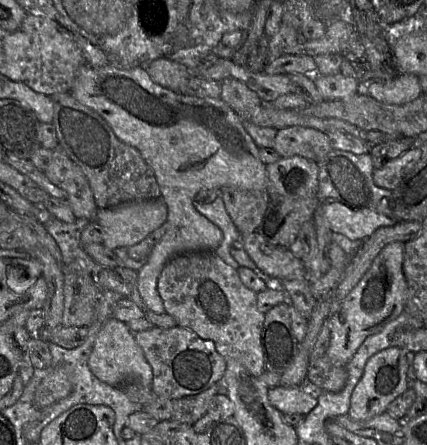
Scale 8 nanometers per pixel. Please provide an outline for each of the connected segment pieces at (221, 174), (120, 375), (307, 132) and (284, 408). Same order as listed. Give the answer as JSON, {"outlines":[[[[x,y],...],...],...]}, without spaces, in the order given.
{"outlines":[[[[84,63],[76,73],[70,94],[98,113],[120,141],[135,148],[155,176],[160,197],[167,207],[167,218],[163,224],[165,233],[137,271],[137,290],[148,310],[166,313],[157,291],[157,280],[165,264],[181,253],[213,252],[222,242],[221,230],[195,210],[195,195],[202,189],[221,190],[227,187],[268,193],[267,170],[260,160],[259,147],[245,131],[242,118],[221,98],[196,97],[163,88],[151,80],[142,66],[123,68],[107,64],[94,67]]],[[[115,318],[106,320],[98,331],[88,358],[88,367],[97,379],[110,386],[122,387],[127,383],[136,382],[143,387],[152,387],[152,368],[136,344],[134,334],[127,324]]],[[[299,125],[279,129],[273,149],[280,157],[299,156],[315,163],[321,162],[333,150],[326,133]]],[[[277,386],[268,390],[269,402],[282,414],[307,415],[317,405],[317,398],[302,386]]]]}

